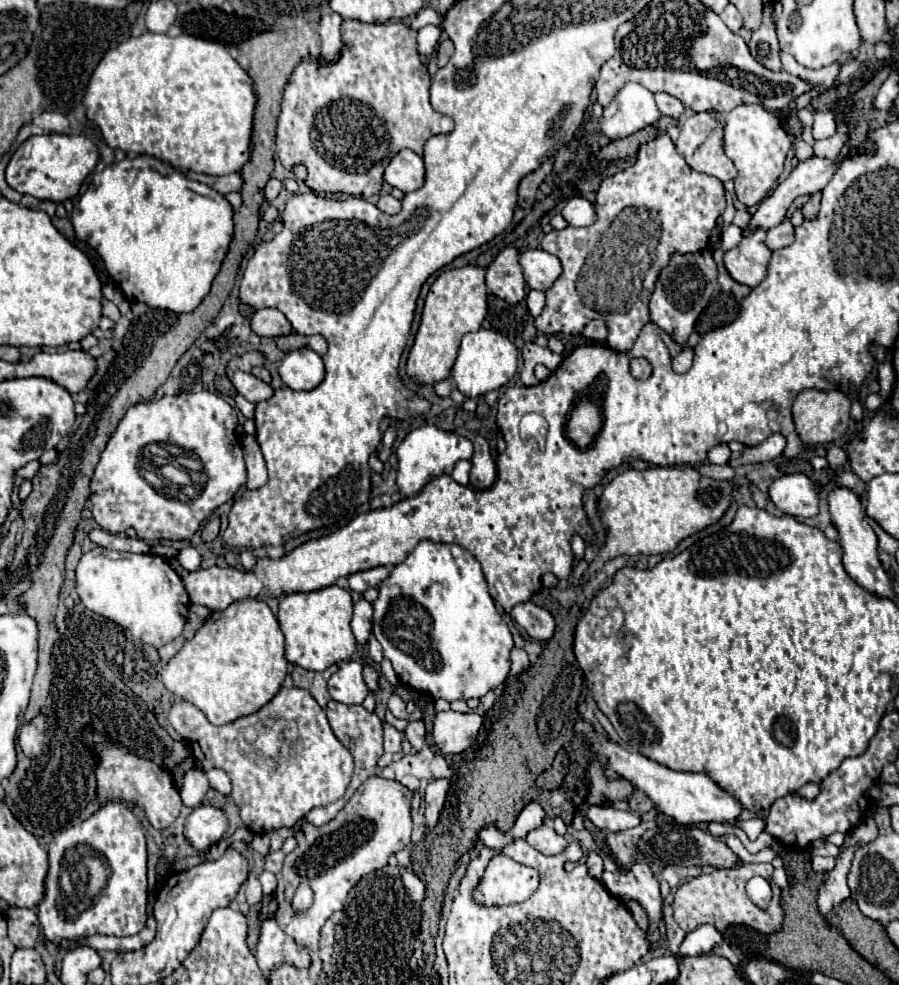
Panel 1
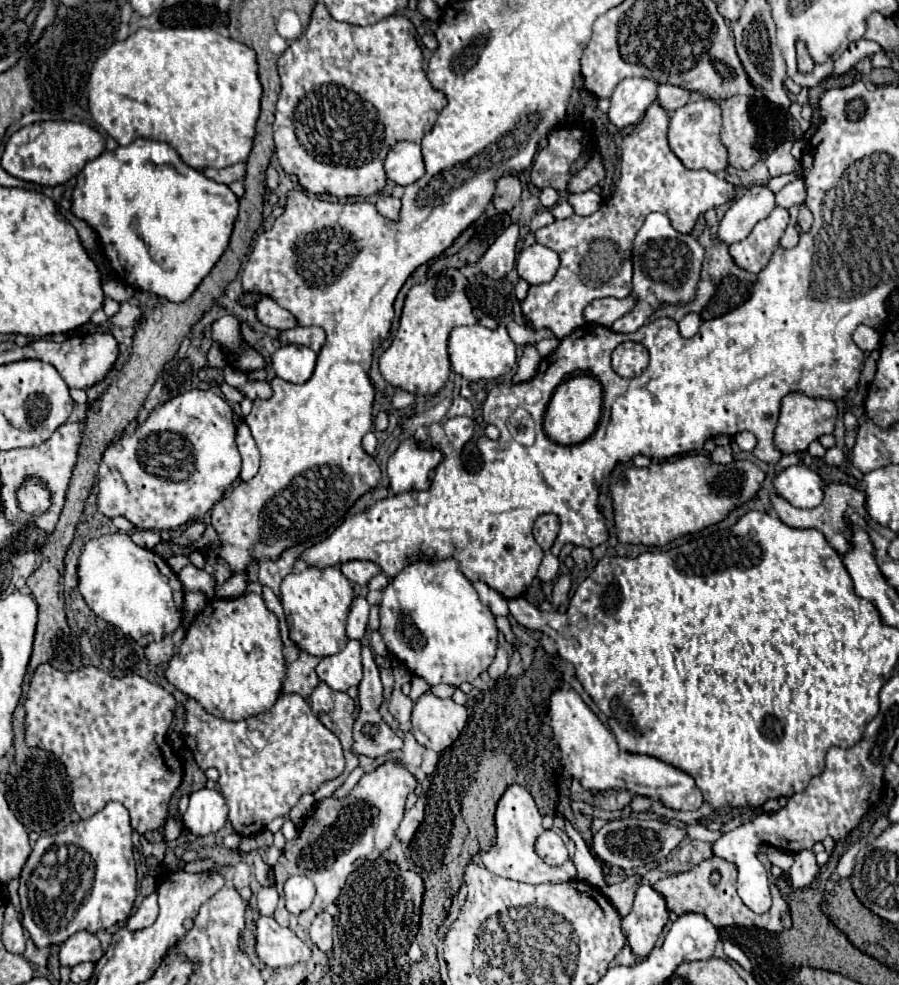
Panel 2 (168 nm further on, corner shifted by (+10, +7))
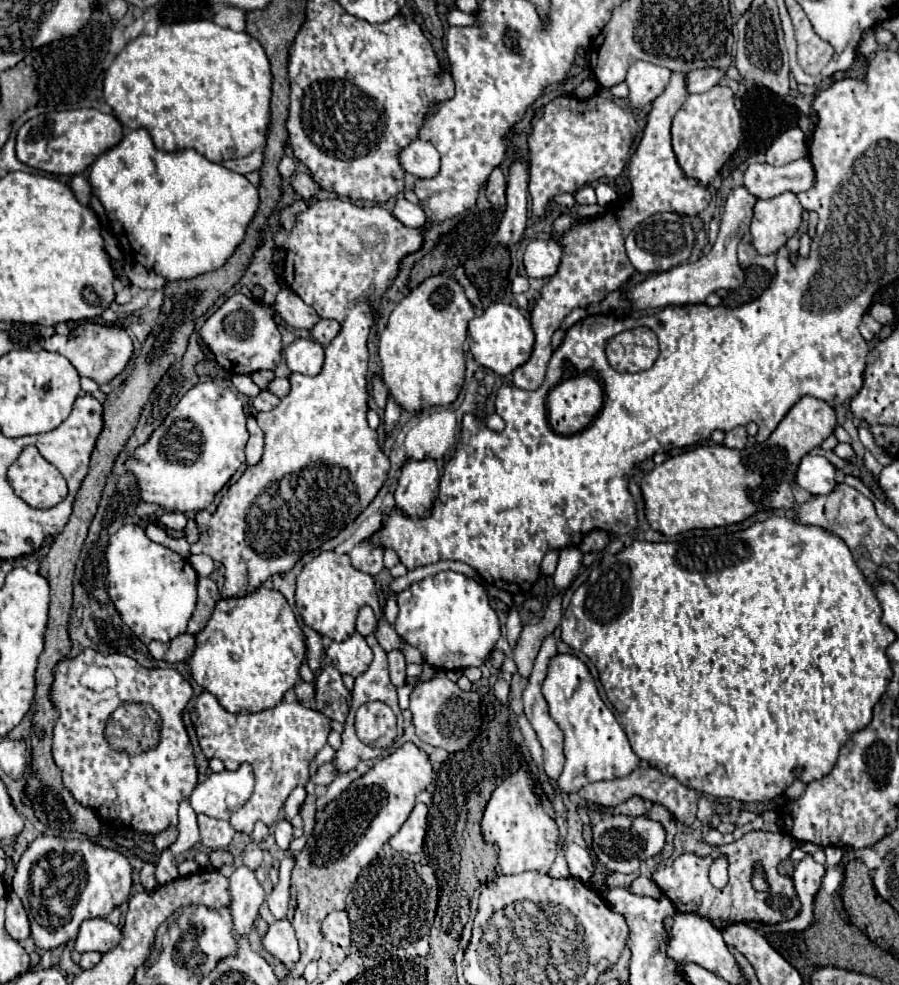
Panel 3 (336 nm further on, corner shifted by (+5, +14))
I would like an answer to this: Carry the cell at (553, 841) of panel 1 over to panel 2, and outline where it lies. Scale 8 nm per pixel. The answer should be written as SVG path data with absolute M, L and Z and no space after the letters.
M546 830L542 832L542 836L538 836L538 840L534 842L534 850L550 866L562 866L568 860L568 850L564 842L552 830Z

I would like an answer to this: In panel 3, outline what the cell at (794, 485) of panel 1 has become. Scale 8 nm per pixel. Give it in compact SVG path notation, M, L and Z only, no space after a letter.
M805 455L797 471L797 485L813 495L827 495L835 487L835 467L823 455Z

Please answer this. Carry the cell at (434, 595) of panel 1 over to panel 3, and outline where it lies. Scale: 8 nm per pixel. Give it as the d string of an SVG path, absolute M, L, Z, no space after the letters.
M445 571L435 577L413 583L401 591L399 615L395 629L401 639L417 647L425 661L435 669L467 669L481 667L499 639L499 617L489 605L483 587L455 571Z

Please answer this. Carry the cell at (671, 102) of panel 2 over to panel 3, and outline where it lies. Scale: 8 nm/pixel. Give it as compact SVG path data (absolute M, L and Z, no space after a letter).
M707 67L707 69L695 69L687 73L687 91L689 93L705 93L711 87L715 87L723 77L721 69Z

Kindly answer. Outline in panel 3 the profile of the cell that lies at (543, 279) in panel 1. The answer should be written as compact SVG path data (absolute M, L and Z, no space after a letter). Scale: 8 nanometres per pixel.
M555 239L531 241L523 255L523 265L529 277L551 277L561 263L561 247Z

